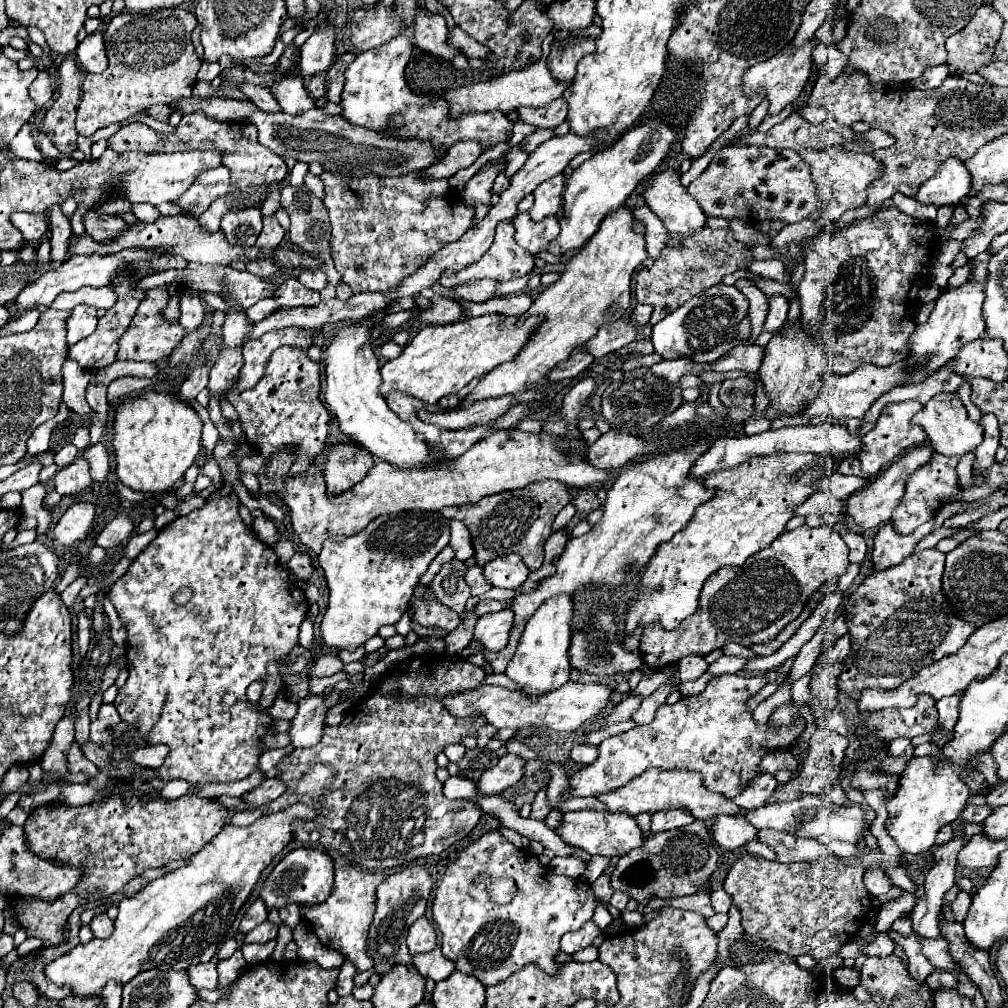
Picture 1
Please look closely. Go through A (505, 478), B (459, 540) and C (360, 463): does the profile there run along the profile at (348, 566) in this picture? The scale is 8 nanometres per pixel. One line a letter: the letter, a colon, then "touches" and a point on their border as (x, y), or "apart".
A: touches (374, 519)
B: touches (450, 532)
C: apart

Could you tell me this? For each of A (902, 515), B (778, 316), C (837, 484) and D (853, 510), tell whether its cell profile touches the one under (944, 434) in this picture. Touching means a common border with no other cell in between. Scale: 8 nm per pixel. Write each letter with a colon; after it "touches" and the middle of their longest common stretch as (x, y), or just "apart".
A: touches (945, 455)
B: apart
C: apart
D: touches (931, 445)

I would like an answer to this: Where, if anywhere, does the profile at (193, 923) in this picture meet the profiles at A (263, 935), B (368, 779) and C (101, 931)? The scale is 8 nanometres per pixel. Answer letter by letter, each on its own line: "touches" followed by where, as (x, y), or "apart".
A: apart
B: touches (292, 826)
C: touches (109, 936)

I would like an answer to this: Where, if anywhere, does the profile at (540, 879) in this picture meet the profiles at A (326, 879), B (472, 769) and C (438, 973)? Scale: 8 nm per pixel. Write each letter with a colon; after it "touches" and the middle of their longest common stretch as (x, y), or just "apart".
A: apart
B: apart
C: touches (447, 957)

